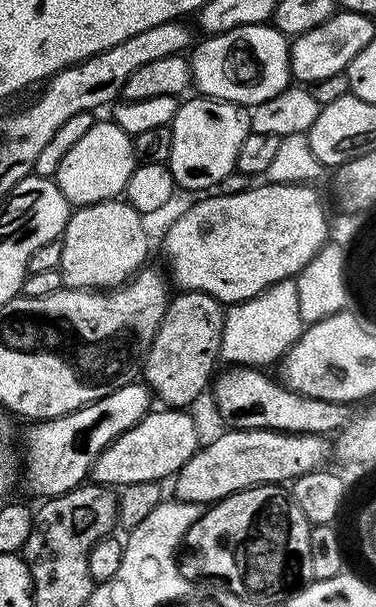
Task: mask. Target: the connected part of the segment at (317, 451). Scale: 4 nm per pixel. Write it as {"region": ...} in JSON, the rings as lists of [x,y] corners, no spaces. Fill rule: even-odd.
{"region":[[[224,429],[213,443],[205,442],[200,450],[182,465],[182,469],[174,476],[176,483],[175,498],[182,503],[198,503],[211,505],[225,499],[230,493],[241,491],[247,487],[262,487],[265,485],[284,485],[296,480],[300,475],[325,466],[324,458],[330,455],[330,443],[323,435],[290,435],[283,431],[238,431]]]}

